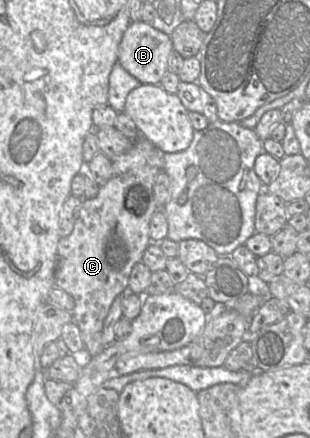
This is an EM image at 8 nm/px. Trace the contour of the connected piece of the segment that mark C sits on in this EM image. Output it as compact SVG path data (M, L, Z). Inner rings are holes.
M139 135L134 139L132 147L126 153L112 160L112 175L103 186L100 186L97 196L93 199L82 199L72 233L59 241L55 285L74 299L73 322L76 322L80 329L85 344L85 358L97 356L104 350L102 344L104 320L114 300L119 295L129 292L128 282L131 270L136 263L142 260L145 249L151 243L149 224L152 215L158 210L153 197L153 185L157 176L165 172L163 154L143 136ZM134 186L138 186L142 190L144 212L141 214L135 214L125 206L126 195Z

